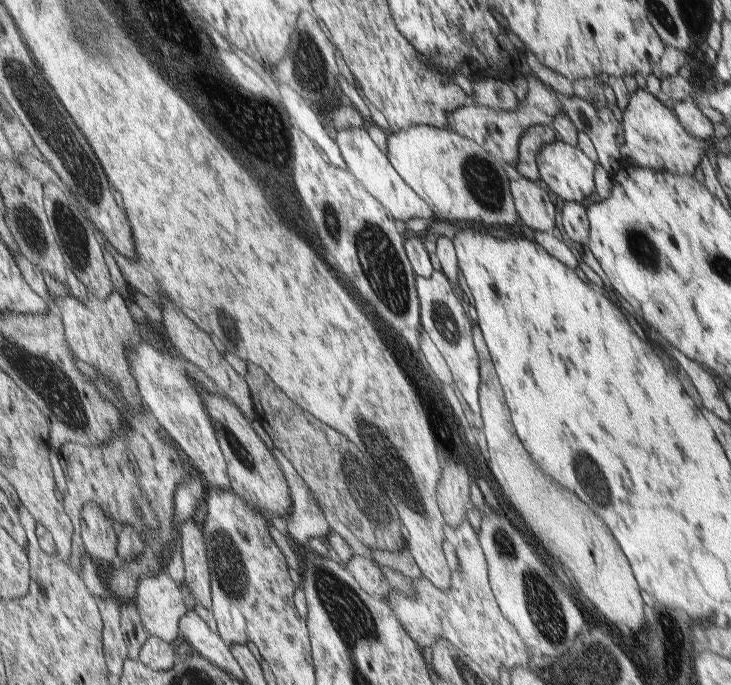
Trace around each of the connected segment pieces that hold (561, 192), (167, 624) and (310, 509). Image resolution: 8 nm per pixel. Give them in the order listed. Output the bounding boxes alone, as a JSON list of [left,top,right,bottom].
[[537,141,594,204],[136,572,198,645],[272,447,330,547]]

